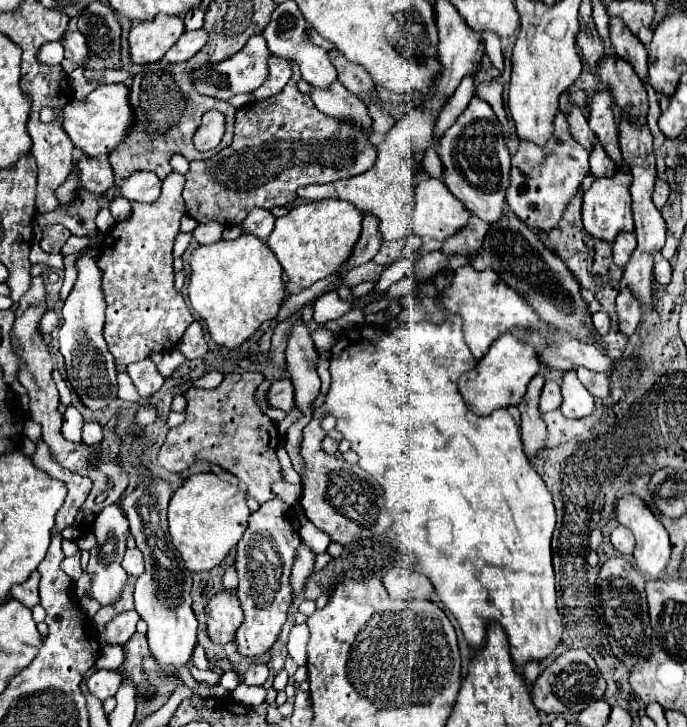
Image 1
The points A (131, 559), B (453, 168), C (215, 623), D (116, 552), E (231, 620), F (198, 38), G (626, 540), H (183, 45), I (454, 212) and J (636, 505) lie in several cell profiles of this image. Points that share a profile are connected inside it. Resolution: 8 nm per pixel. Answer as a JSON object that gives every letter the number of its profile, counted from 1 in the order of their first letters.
{"A":1,"B":2,"C":3,"D":4,"E":3,"F":5,"G":6,"H":5,"I":7,"J":8}

